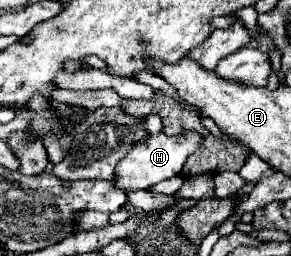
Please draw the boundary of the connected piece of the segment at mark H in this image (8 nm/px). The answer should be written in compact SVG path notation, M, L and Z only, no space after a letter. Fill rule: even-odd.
M163 132L151 134L145 142L137 144L115 168L115 182L117 188L121 190L139 190L139 188L149 188L161 180L167 180L183 170L185 160L201 148L201 134L199 132L183 132L179 136L167 136Z

